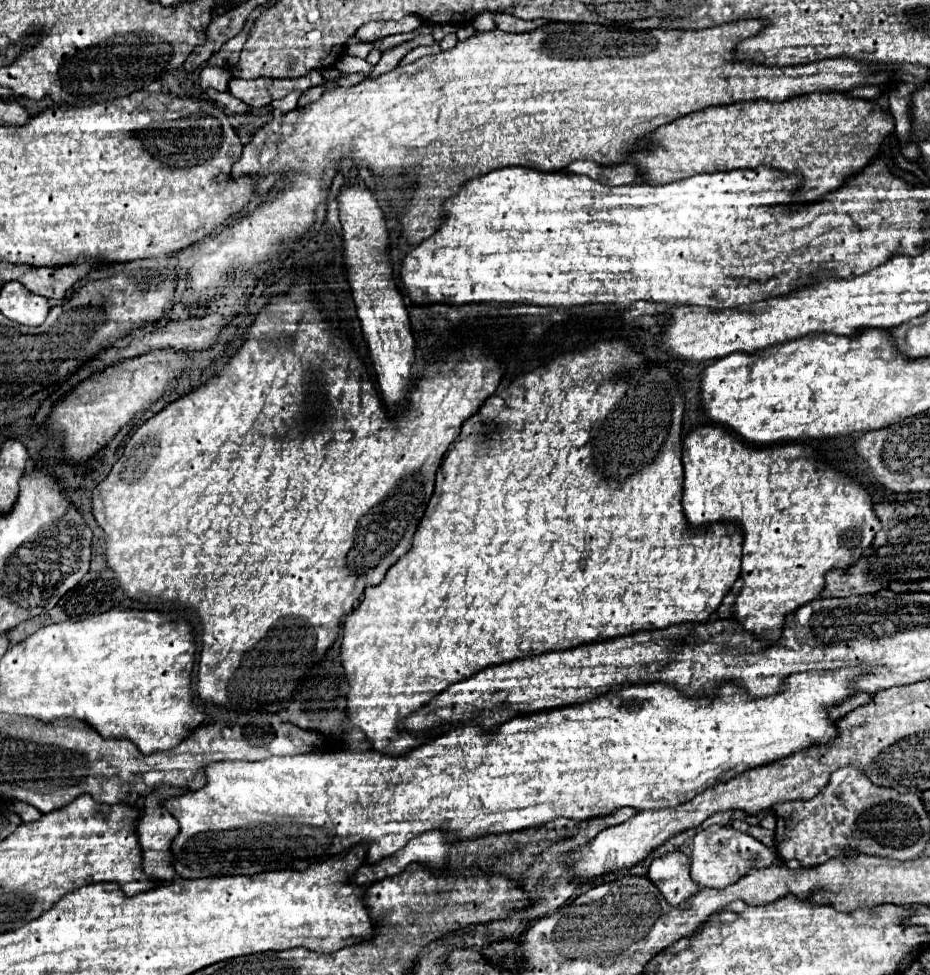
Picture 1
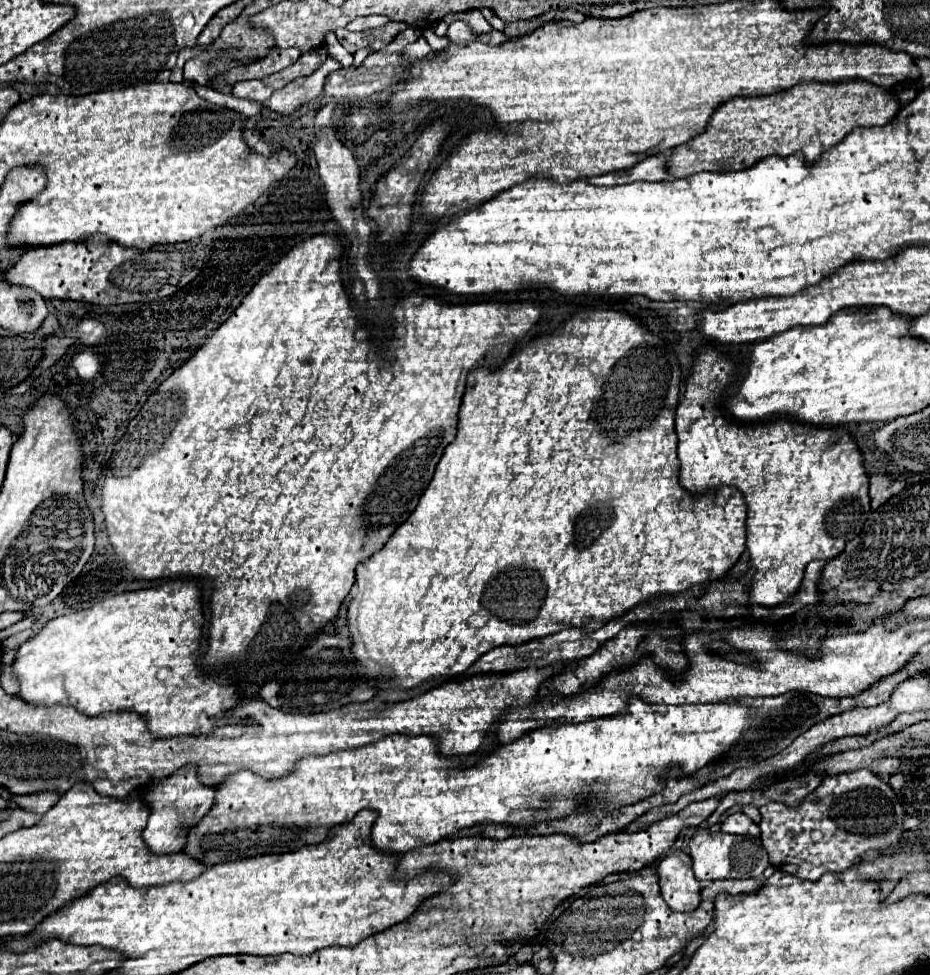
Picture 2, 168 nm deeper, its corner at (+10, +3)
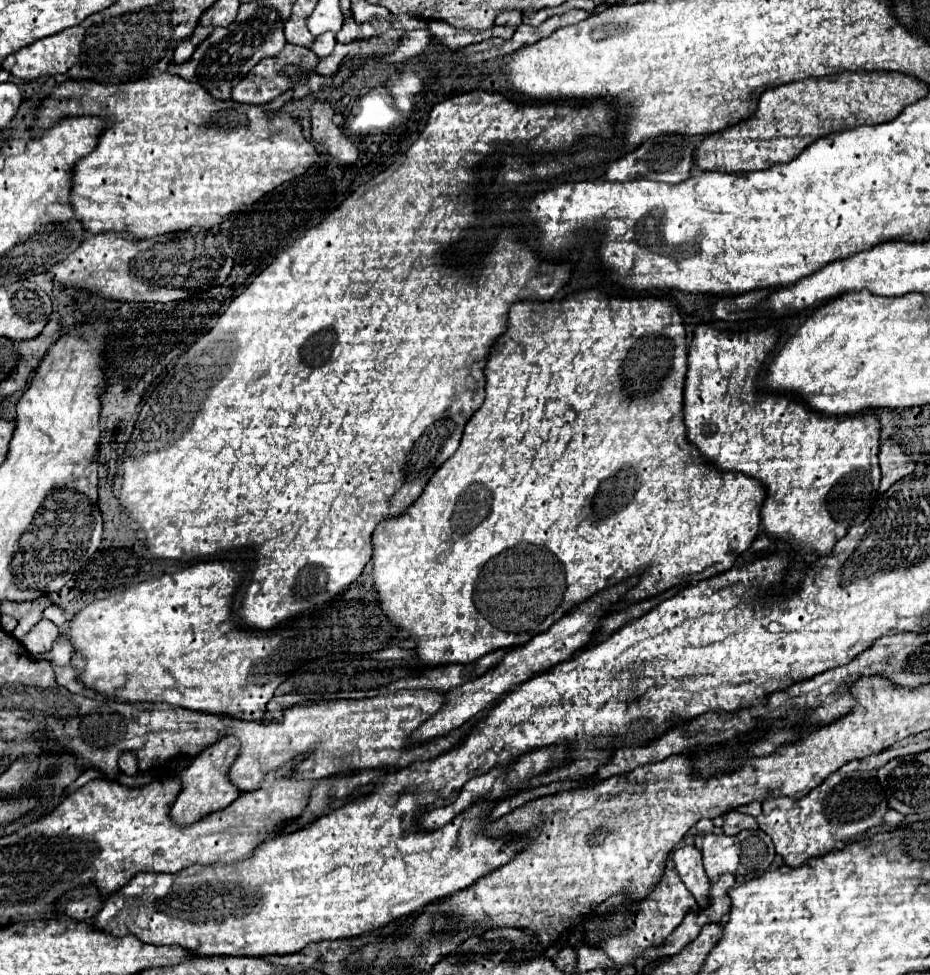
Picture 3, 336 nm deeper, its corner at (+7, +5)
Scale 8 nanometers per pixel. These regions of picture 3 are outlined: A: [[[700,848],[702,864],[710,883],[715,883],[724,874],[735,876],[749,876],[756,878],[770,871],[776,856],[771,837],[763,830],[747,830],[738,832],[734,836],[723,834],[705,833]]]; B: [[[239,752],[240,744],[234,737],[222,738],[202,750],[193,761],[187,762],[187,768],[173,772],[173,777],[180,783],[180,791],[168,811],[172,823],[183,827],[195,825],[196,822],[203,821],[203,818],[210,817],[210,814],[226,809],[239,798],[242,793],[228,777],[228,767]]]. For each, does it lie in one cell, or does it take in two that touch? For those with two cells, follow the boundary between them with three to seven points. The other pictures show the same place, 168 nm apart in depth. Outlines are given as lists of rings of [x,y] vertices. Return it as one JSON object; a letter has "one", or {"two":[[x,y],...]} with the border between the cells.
{"A":"one","B":"one"}

